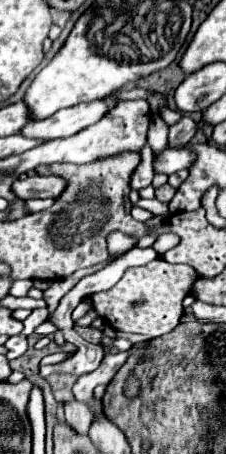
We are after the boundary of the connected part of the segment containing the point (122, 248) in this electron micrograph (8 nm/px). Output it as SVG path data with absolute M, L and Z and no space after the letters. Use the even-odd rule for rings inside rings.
M111 233L109 235L109 241L113 241L111 243L111 253L115 255L115 253L125 253L125 251L129 251L131 247L135 247L135 239L129 239L129 235L121 235L121 233Z

